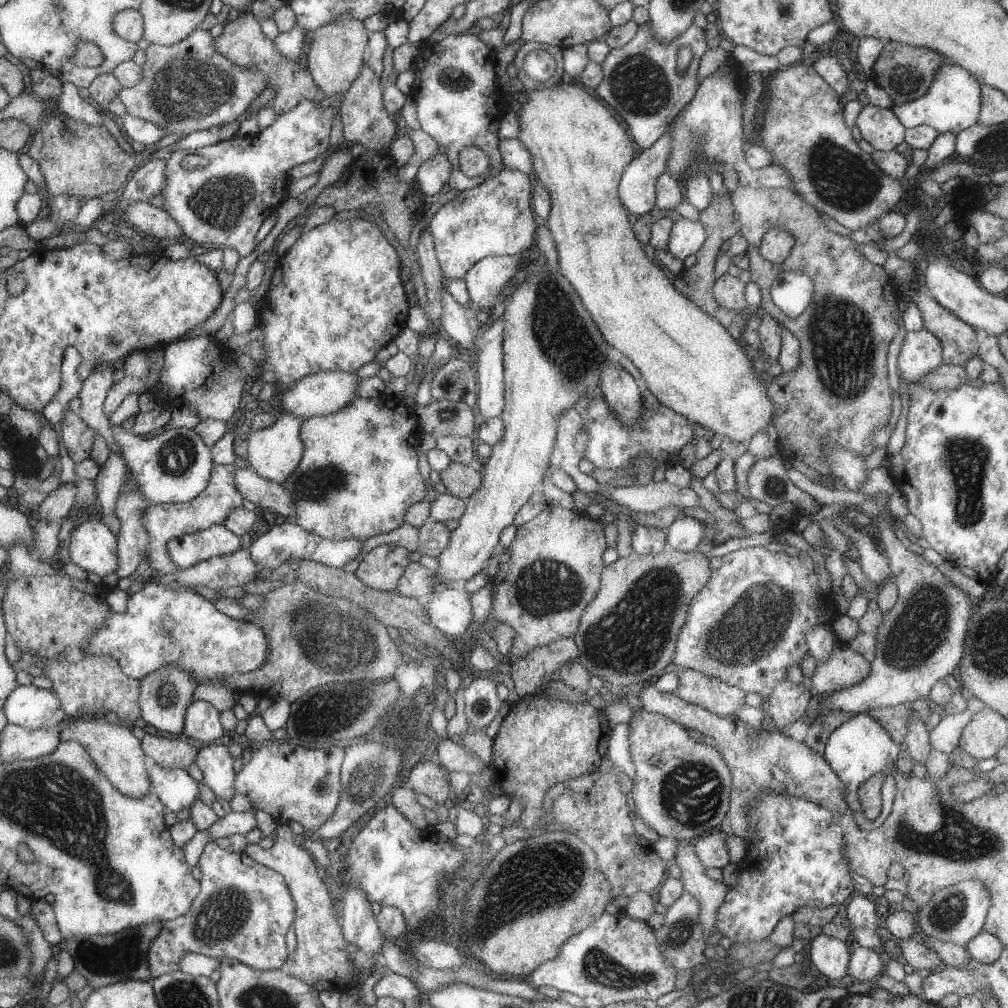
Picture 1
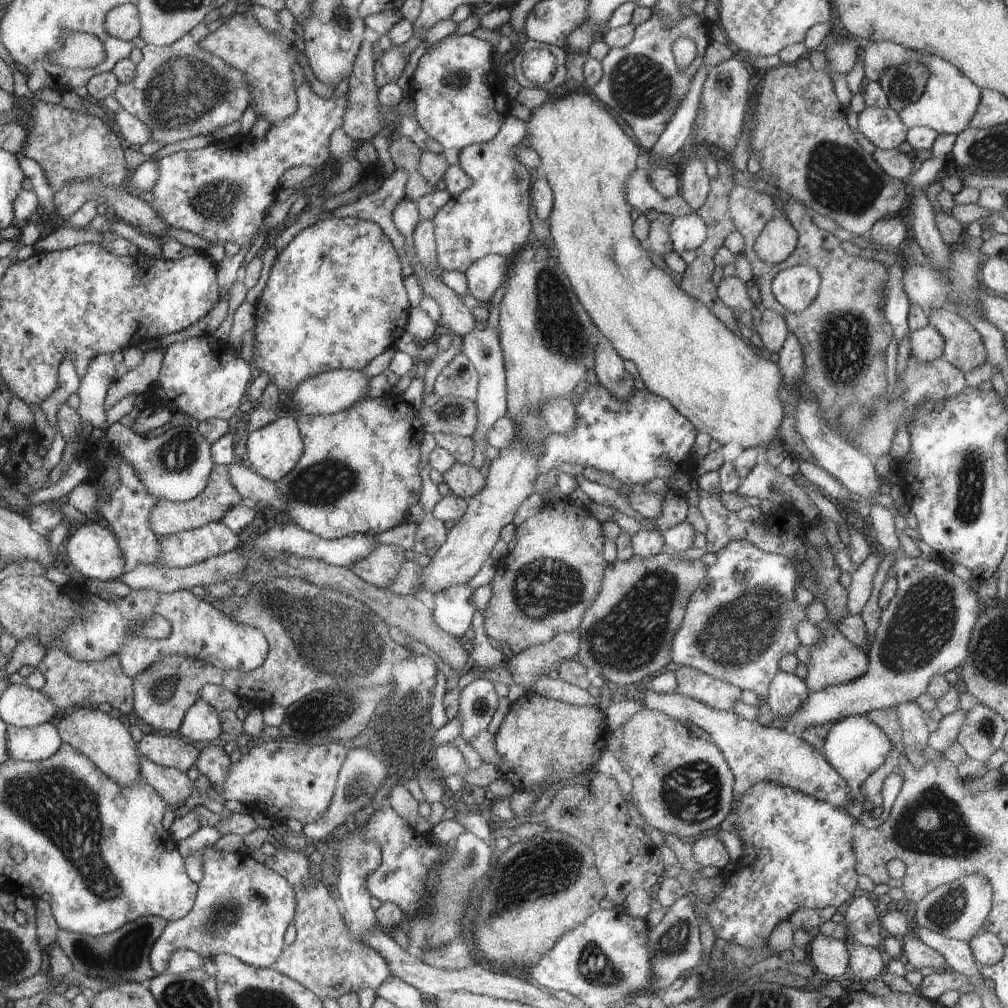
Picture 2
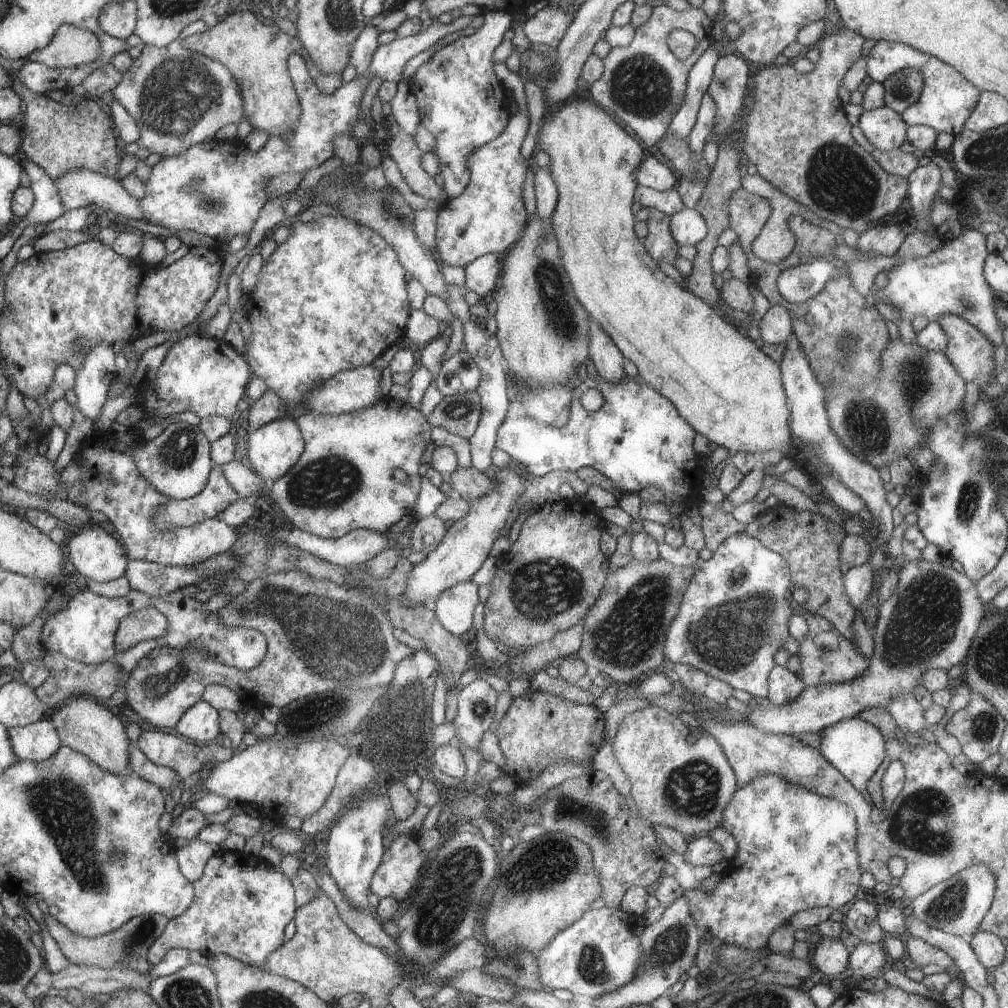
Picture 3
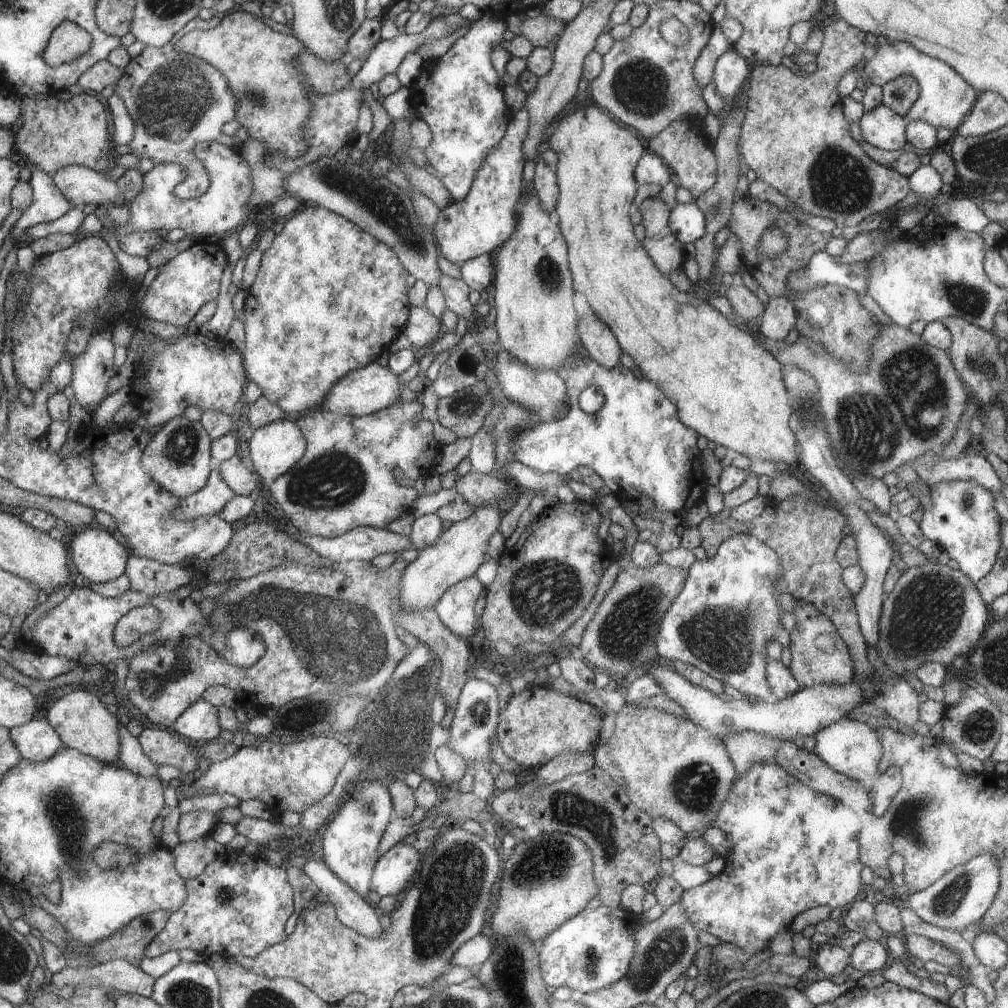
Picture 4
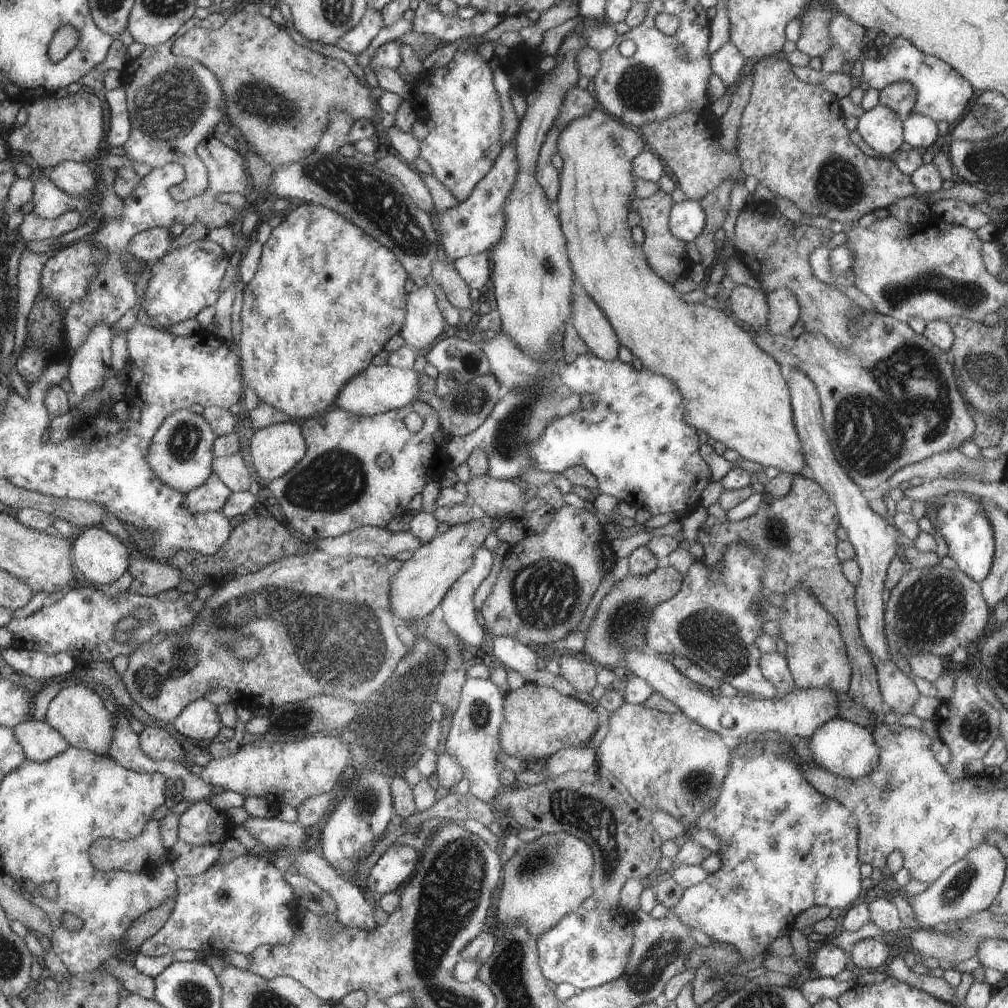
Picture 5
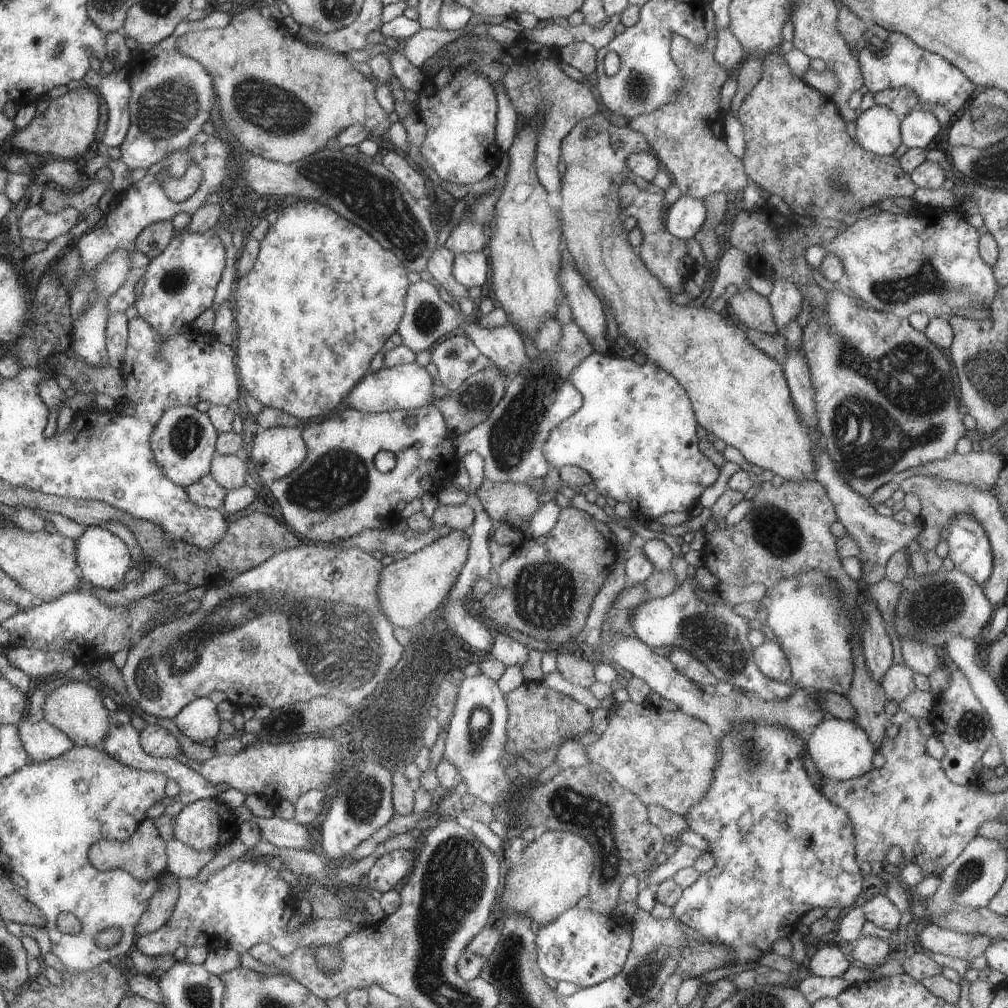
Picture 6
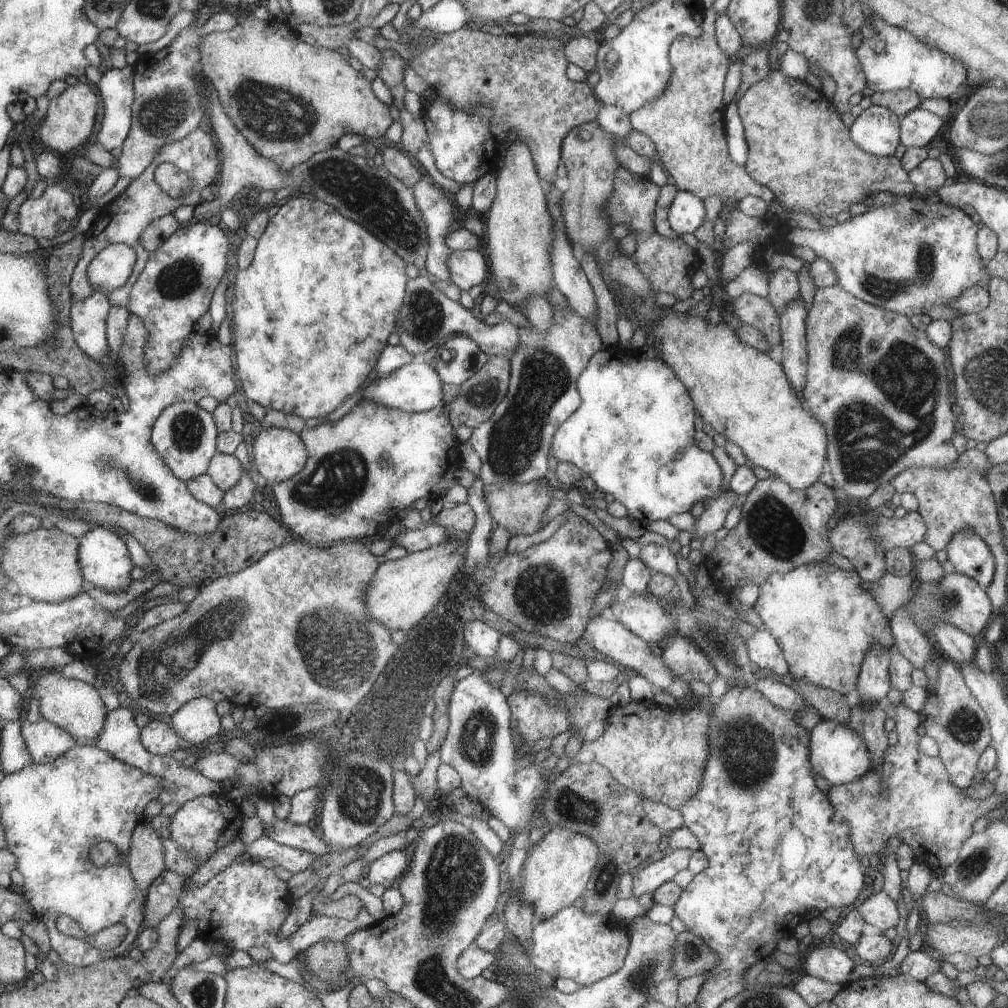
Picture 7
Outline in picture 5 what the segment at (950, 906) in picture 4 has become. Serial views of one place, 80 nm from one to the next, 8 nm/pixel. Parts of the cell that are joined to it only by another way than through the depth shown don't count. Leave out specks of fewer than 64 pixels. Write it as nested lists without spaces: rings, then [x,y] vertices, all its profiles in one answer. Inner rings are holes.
[[[985,841],[974,846],[958,862],[944,870],[922,894],[909,898],[914,918],[920,922],[922,929],[941,928],[948,922],[966,920],[972,914],[983,912],[992,905],[1006,876],[1006,858],[996,846],[988,843]]]

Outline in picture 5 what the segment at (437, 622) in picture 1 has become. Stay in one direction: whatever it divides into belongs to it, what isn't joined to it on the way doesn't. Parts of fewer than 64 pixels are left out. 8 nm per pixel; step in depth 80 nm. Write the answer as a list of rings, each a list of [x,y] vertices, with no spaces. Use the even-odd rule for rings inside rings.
[[[484,546],[474,554],[473,566],[461,578],[458,578],[457,583],[445,595],[442,602],[442,614],[444,615],[443,622],[448,626],[448,629],[457,637],[472,644],[472,646],[481,646],[485,642],[486,631],[482,626],[482,622],[478,622],[479,613],[475,611],[473,604],[473,595],[484,580],[490,576],[493,565],[493,553],[489,552]]]

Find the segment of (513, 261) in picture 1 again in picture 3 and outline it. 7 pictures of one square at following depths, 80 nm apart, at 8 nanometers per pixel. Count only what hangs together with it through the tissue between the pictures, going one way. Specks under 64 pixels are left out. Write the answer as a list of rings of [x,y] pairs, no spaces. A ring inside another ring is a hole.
[[[486,254],[474,260],[464,268],[467,291],[475,292],[480,301],[485,301],[485,297],[498,286],[500,270],[502,260],[498,254]]]

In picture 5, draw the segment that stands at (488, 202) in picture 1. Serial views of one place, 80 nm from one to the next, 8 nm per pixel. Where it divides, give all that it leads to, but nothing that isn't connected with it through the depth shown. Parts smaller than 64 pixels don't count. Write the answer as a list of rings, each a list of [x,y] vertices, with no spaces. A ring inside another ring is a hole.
[[[508,142],[508,146],[504,146],[494,160],[490,172],[476,184],[468,199],[460,202],[456,208],[439,212],[439,244],[453,262],[464,256],[485,253],[501,242],[505,235],[505,203],[517,183],[519,169],[517,147],[514,142]]]

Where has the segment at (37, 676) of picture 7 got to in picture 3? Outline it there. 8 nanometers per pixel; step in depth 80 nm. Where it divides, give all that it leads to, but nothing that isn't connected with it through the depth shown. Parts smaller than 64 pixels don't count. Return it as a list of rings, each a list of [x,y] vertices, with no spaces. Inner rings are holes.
[[[70,696],[62,708],[56,708],[50,716],[52,723],[56,724],[57,731],[63,746],[72,747],[74,751],[88,756],[97,763],[102,770],[124,774],[128,772],[128,736],[124,724],[116,714],[102,708],[98,702],[90,700],[90,696]]]

